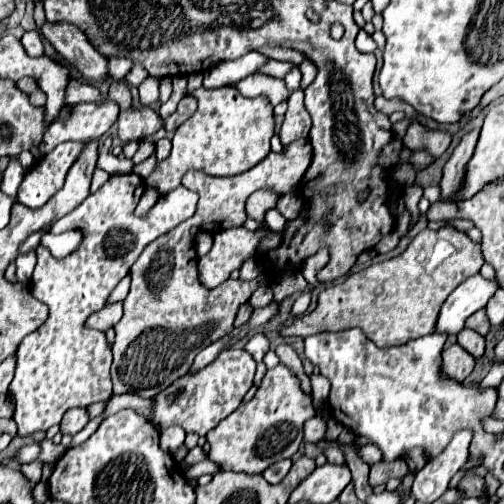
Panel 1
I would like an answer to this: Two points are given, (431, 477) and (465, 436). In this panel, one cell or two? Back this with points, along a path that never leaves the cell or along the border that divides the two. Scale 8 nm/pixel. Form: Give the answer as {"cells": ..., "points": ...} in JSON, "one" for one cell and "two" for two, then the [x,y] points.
{"cells":"one","points":[[437,473]]}

